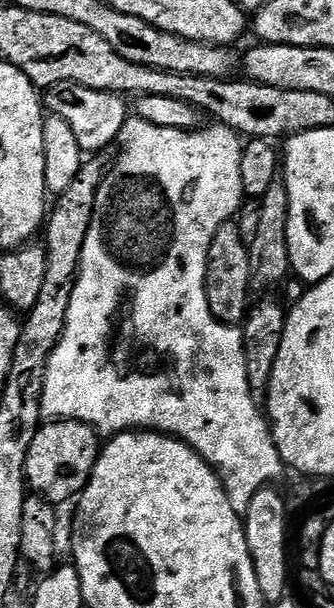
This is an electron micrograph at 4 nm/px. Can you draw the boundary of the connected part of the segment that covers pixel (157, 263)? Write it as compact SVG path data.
M137 116L127 117L120 135L122 151L107 169L106 179L96 192L96 208L92 216L92 228L88 228L88 236L84 239L76 292L72 292L72 304L68 304L66 331L62 333L62 338L56 344L46 365L42 413L50 420L83 422L94 427L102 436L127 432L157 432L187 442L213 468L226 489L232 508L242 516L245 515L248 504L252 504L252 496L256 496L256 492L277 483L274 481L281 476L282 470L284 471L284 463L274 443L274 435L270 432L267 415L260 409L253 392L248 388L248 368L244 368L244 340L241 329L238 326L225 326L223 322L216 320L206 299L206 265L210 245L218 229L225 222L231 221L244 203L240 180L240 156L244 142L235 131L221 124L210 124L207 130L202 129L164 128Z

